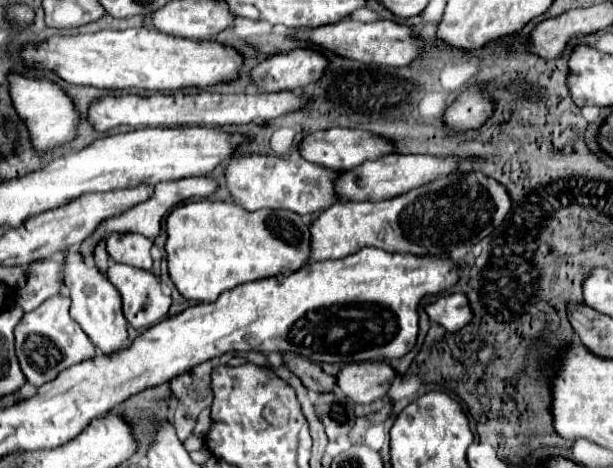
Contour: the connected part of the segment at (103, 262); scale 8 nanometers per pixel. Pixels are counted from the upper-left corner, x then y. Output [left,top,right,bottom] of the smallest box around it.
[94,240,110,272]

